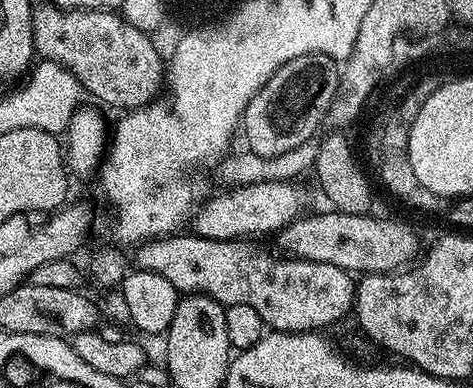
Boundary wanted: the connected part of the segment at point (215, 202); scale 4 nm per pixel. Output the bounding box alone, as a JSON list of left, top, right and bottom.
[192,181,308,242]

